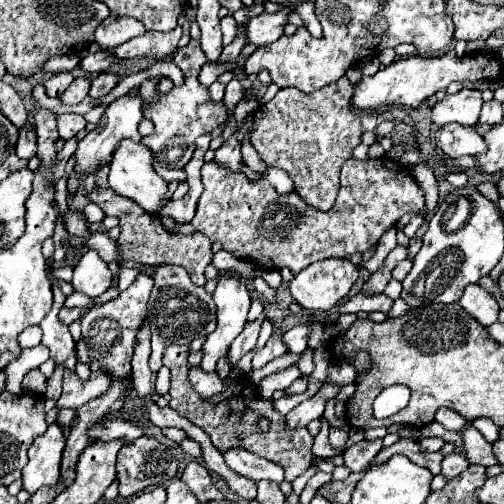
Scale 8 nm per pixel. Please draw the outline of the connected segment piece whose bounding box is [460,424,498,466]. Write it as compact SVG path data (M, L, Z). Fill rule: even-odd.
M468 424L464 430L460 430L462 436L462 448L464 448L464 458L470 462L478 462L484 466L494 466L498 464L496 458L492 456L492 444L482 440L482 436L476 432L472 424Z

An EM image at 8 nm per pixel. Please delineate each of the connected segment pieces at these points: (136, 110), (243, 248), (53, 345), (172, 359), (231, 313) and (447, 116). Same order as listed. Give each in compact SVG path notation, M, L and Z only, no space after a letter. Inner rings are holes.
M124 94L120 98L116 98L102 114L98 126L94 130L90 130L80 142L78 142L78 148L76 148L76 168L74 172L68 176L68 190L70 192L76 192L78 188L78 178L82 178L84 174L88 172L94 172L96 168L100 168L102 164L108 164L118 140L122 138L130 138L134 142L140 142L140 132L138 132L138 122L142 120L144 116L144 100L138 94Z
M356 158L346 160L340 172L338 198L328 212L322 212L306 204L306 200L294 190L288 194L278 194L274 186L270 186L266 180L250 182L246 174L224 168L216 160L210 160L202 166L202 184L204 184L204 192L198 200L196 214L190 222L196 232L208 236L210 242L220 242L226 252L246 262L252 262L256 268L264 268L264 270L290 268L294 274L304 270L308 264L324 258L344 258L354 252L366 252L378 244L380 236L390 228L390 224L398 222L408 212L424 210L424 194L414 182L414 178L410 176L410 170L390 158L382 158L380 166L374 160L356 160Z
M54 284L54 306L48 312L48 316L40 322L40 328L44 332L42 344L50 350L50 358L56 364L62 364L68 370L76 370L76 348L74 348L74 338L68 332L68 326L58 320L58 310L64 304L64 294L60 288Z
M168 346L164 350L164 366L168 366L170 374L172 374L170 390L168 390L170 408L174 408L180 416L188 418L192 424L200 426L212 438L212 444L216 444L218 450L228 450L232 446L246 448L252 454L262 456L262 458L272 460L274 464L282 466L288 482L292 482L294 478L298 478L312 466L314 438L308 434L306 428L296 428L296 430L284 428L284 424L280 424L280 420L284 420L284 416L280 416L272 408L272 400L262 400L258 394L254 394L252 384L240 382L236 386L230 386L226 392L222 392L210 400L204 400L204 398L200 398L200 394L196 394L196 390L188 382L190 366L188 366L188 348L186 346ZM260 416L266 416L270 420L270 430L266 434L262 434L258 430Z
M222 274L218 278L218 286L212 294L216 302L216 330L206 336L202 346L202 362L200 368L204 372L216 372L216 364L222 356L226 356L234 338L246 326L246 314L250 310L250 292L246 284L238 278L230 278Z
M464 88L458 94L446 96L432 108L432 122L438 126L458 122L462 126L474 126L482 108L482 92Z

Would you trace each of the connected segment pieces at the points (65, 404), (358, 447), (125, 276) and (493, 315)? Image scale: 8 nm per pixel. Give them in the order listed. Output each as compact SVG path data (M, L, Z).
M64 372L64 388L62 388L62 396L56 402L56 408L82 408L84 404L88 404L90 400L94 400L96 396L102 396L110 386L108 376L104 376L104 372L92 372L90 380L82 382L78 378L78 374L74 372Z
M360 440L356 444L352 444L348 450L344 450L342 458L344 458L344 466L348 466L352 472L362 472L372 460L374 456L380 452L382 448L382 440Z
M125 269L120 273L119 276L119 283L118 283L118 290L122 292L134 282L139 272L136 269Z
M468 284L460 302L458 302L472 318L476 318L482 326L490 326L496 322L498 318L498 302L494 300L494 296L484 290L480 284Z

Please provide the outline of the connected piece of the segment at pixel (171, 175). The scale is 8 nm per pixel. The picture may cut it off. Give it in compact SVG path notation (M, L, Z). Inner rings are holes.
M155 160L152 163L154 170L167 182L176 180L176 181L185 181L187 174L184 169L172 169L168 170L158 164Z

